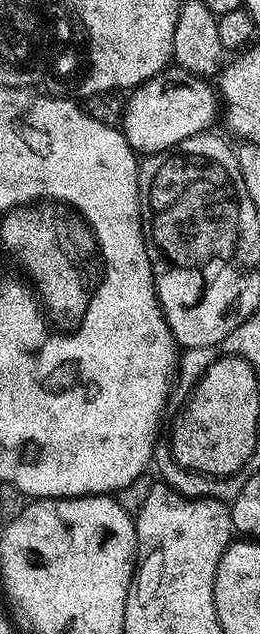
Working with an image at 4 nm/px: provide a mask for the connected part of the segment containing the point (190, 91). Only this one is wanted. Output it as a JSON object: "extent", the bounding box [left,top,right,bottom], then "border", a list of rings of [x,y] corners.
{"extent":[123,66,219,154],"border":[[[176,66],[166,67],[165,71],[145,80],[128,93],[129,105],[125,108],[125,124],[123,131],[127,142],[133,151],[138,154],[152,154],[162,152],[179,142],[183,142],[192,136],[200,136],[213,119],[219,116],[219,96],[208,79],[197,76],[194,72],[184,72]]]}

